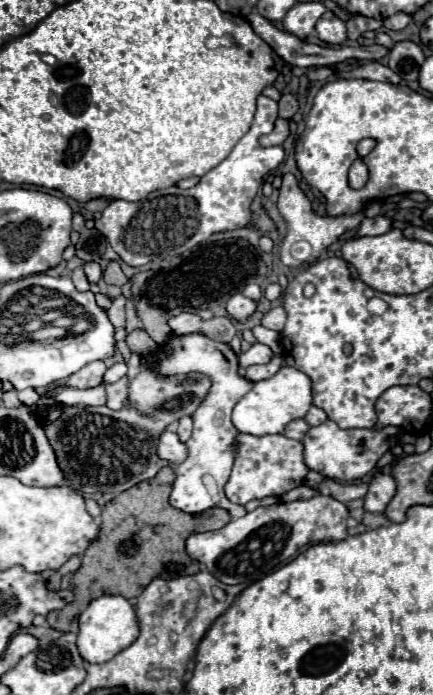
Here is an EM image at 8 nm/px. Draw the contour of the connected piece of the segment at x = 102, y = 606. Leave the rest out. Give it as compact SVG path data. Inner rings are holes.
M102 595L94 599L88 609L80 615L78 651L86 663L106 663L118 651L126 649L138 637L138 623L134 619L134 607L120 595Z

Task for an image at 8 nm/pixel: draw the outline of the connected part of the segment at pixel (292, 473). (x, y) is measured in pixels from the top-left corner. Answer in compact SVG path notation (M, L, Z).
M238 435L238 457L234 461L232 475L224 491L232 503L240 503L240 505L270 495L280 497L286 491L302 485L308 471L310 469L304 463L304 445L300 441L288 439L284 435L266 435L262 439L254 435Z

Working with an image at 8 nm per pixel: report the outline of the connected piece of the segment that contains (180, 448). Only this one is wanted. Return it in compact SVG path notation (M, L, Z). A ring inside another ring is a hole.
M164 431L164 433L160 435L158 455L160 455L160 459L166 459L166 461L172 463L172 465L180 465L180 463L186 461L188 449L186 449L186 443L182 443L176 433Z

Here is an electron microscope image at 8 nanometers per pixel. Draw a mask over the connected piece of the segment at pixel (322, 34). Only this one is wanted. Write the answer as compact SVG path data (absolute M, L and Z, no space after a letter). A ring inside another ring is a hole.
M326 11L318 19L316 33L318 33L320 41L324 41L328 45L342 45L348 39L348 35L346 35L346 23L342 19L338 19L332 11Z

